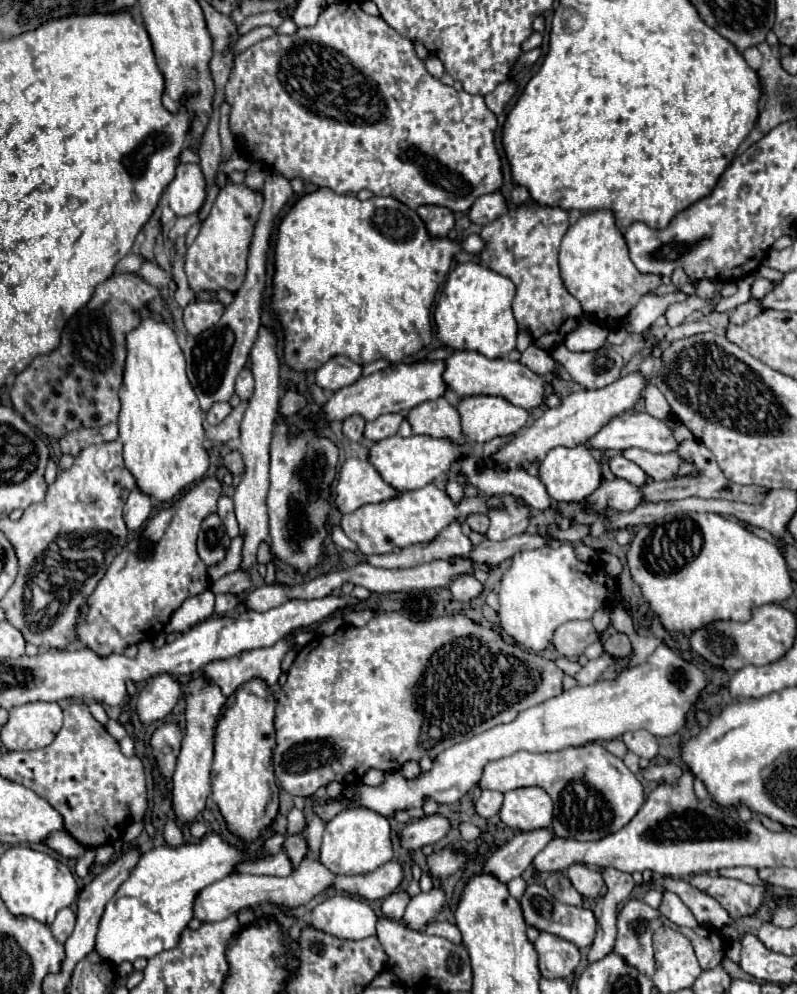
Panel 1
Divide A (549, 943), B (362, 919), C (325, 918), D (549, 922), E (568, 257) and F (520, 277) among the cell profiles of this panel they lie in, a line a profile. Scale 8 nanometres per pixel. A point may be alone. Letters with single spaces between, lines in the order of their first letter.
A
B C
D
E
F

